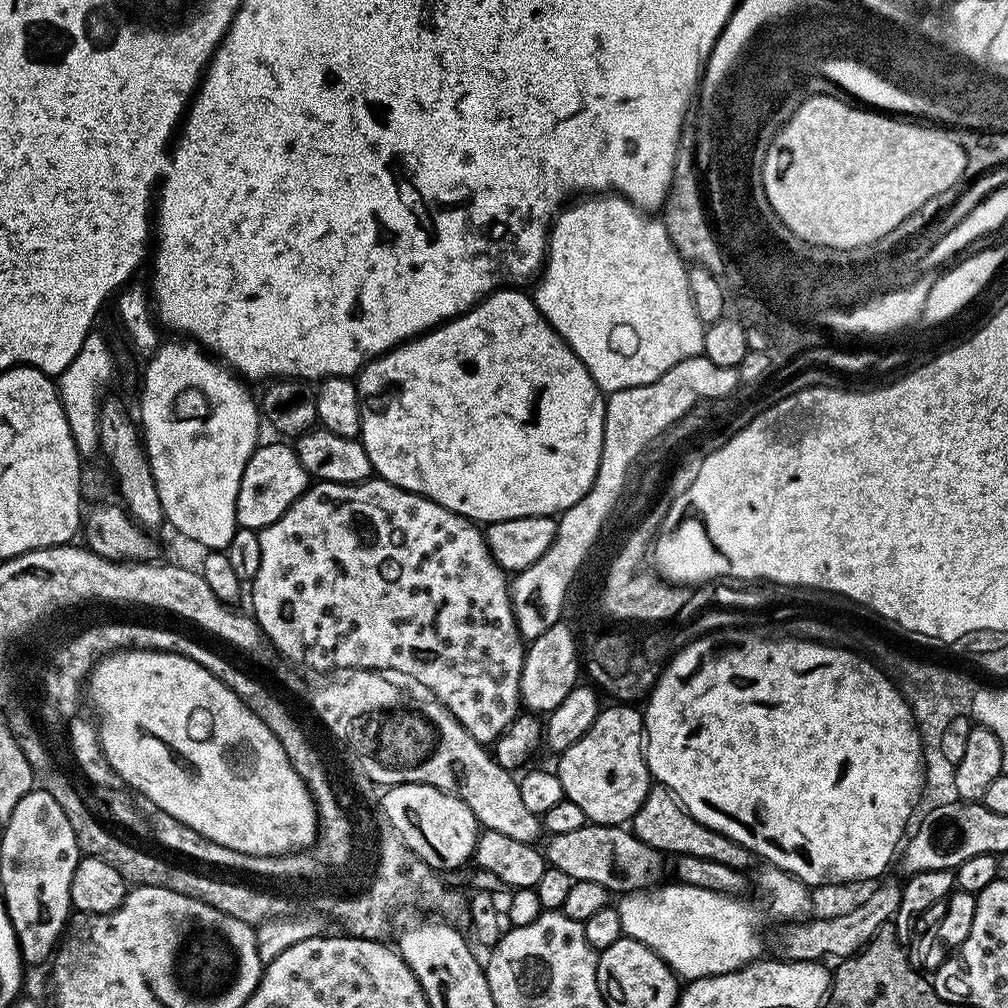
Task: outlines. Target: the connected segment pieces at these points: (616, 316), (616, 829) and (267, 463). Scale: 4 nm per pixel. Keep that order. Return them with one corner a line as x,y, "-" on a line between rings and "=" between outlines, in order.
592,194
587,198
577,200
580,200
577,204
569,203
567,206
561,207
550,225
548,250
542,275
535,281
537,284
534,299
538,310
548,319
552,329
564,339
570,346
570,350
574,350
574,354
578,354
582,366
586,366
586,370
590,370
590,374
601,392
611,394
634,386
646,386
658,378
662,378
662,374
666,374
666,370
670,370
670,366
678,366
678,362
682,362
686,358
701,355
704,351
706,325
700,321
698,314
694,314
694,302
690,302
688,268
684,259
676,253
676,247
670,242
670,234
666,230
663,219
656,217
655,220
652,217
655,215
645,214
641,209
635,208
629,200
615,194
=
583,824
570,834
549,839
546,860
549,865
570,874
575,882
598,882
612,894
643,892
649,887
648,876
656,876
664,868
665,853
642,842
636,833
618,824
=
288,442
280,443
284,444
261,443
250,454
246,470
242,470
236,503
236,523
241,528
259,530
278,522
278,518
282,518
282,514
286,514
286,510
310,487
308,471
302,462
298,462
295,447

